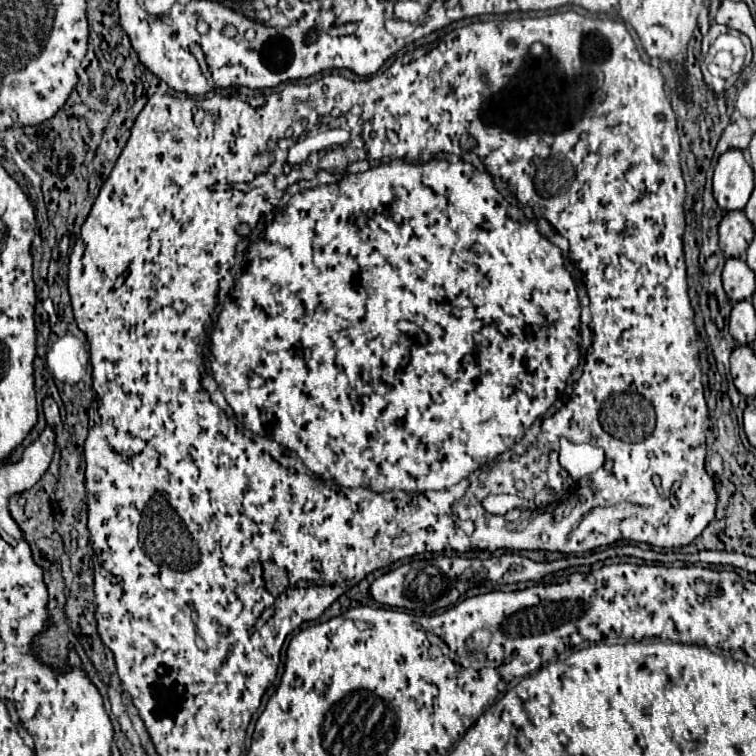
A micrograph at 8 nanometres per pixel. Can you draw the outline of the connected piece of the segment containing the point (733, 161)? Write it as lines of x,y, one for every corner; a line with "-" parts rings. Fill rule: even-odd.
727,149
717,165
713,175
713,193
721,209
745,209
749,195
755,185
755,175
751,165
745,161
741,149

